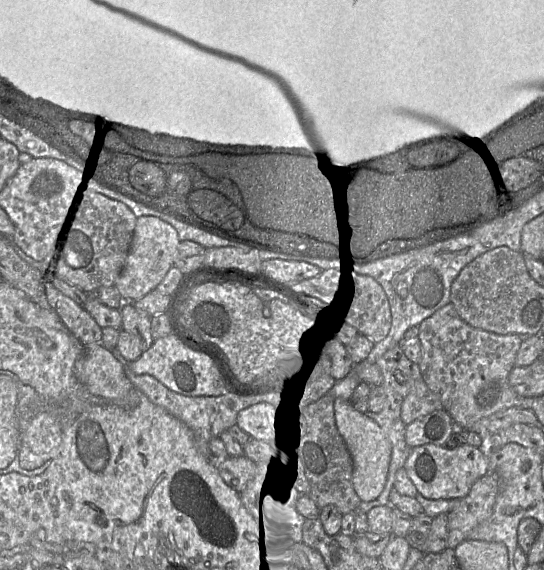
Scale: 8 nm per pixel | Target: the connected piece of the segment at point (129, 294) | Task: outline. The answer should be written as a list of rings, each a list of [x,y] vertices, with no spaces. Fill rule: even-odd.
[[[158,217],[137,218],[125,265],[115,282],[124,302],[134,302],[156,289],[175,264],[180,239],[177,230]]]

